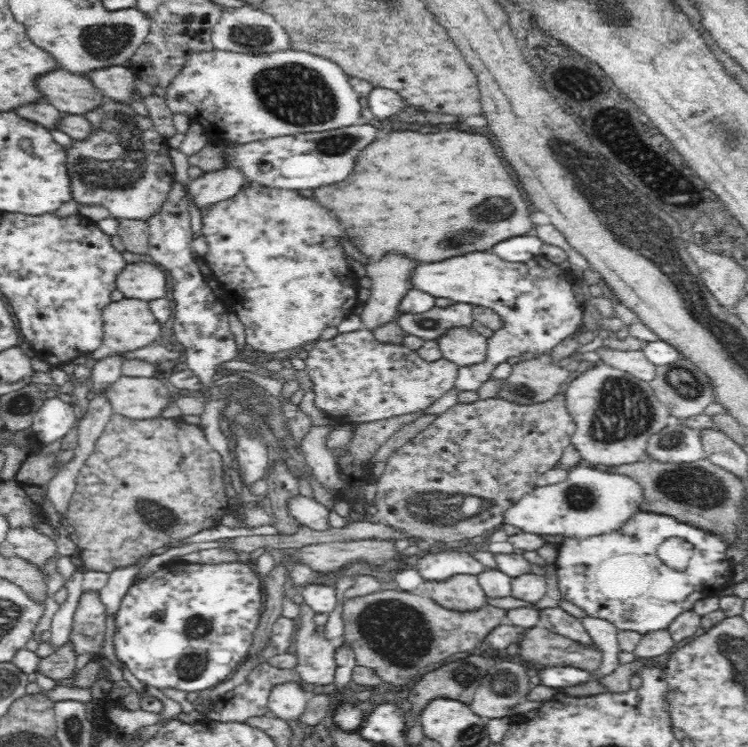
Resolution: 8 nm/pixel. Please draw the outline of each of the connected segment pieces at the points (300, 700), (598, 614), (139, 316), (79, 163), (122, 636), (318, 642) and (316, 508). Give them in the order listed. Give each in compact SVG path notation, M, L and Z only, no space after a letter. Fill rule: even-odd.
M278 686L270 694L269 707L276 719L284 722L300 722L309 696L303 694L298 686Z
M638 512L636 517L620 530L580 540L564 539L558 548L558 587L563 604L572 603L586 611L588 617L602 618L612 622L619 630L632 630L640 634L667 628L674 616L684 610L693 610L694 603L707 598L708 591L726 586L731 579L732 564L726 559L727 546L724 546L720 538L664 514ZM669 538L681 538L694 547L692 558L688 560L688 566L684 570L674 570L666 566L656 554L658 544Z
M124 297L119 301L112 301L102 308L102 340L100 347L88 354L94 360L123 355L124 352L131 352L143 348L160 337L160 322L151 311L148 301L138 301Z
M109 100L85 117L96 128L96 134L67 149L67 171L74 200L102 204L118 219L148 222L162 213L176 185L172 159L167 154L168 140L158 134L149 118Z
M245 559L235 562L224 562L221 564L199 564L182 561L172 561L165 564L160 570L148 576L139 584L133 585L124 594L121 606L115 615L117 631L113 636L115 654L117 658L128 666L128 670L138 678L139 681L157 688L178 689L180 691L199 692L208 688L216 687L231 676L233 670L237 670L246 656L246 650L252 642L252 636L258 631L258 624L263 612L263 584L258 573L245 564Z
M288 597L282 599L281 615L291 620L300 619L296 629L297 664L295 669L314 685L328 685L334 680L334 642L316 631L316 612L306 603L297 605Z
M298 496L289 502L289 513L299 522L315 531L324 532L330 528L329 509L315 499Z

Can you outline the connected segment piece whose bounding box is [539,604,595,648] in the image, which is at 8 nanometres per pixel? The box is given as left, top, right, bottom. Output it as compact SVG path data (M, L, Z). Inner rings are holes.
M563 604L558 608L546 608L540 611L540 626L548 631L569 638L578 645L594 648L594 639L586 631L580 619L571 616Z

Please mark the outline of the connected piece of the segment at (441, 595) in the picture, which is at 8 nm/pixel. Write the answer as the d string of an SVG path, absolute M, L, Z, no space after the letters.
M460 574L444 583L424 581L419 589L436 606L458 614L472 614L486 608L486 594L476 576Z

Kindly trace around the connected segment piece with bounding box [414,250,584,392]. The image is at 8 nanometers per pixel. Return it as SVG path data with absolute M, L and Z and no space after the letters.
M474 251L464 253L458 258L447 258L444 262L422 264L418 268L418 278L414 278L416 289L423 290L436 298L450 298L456 303L490 309L498 315L499 326L495 328L494 335L486 338L487 357L481 365L470 368L460 368L455 388L461 390L478 390L485 380L490 378L495 367L507 362L514 356L532 354L532 358L546 358L547 353L560 344L564 338L576 334L583 327L582 318L584 309L582 303L576 300L572 290L572 276L570 270L562 269L558 264L552 263L545 256L538 254L526 262L508 262L498 255L488 251Z

